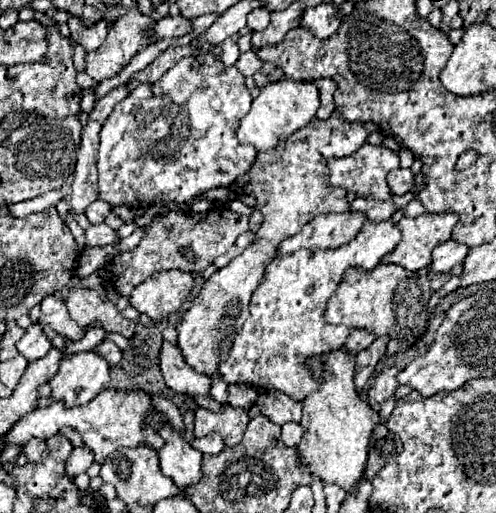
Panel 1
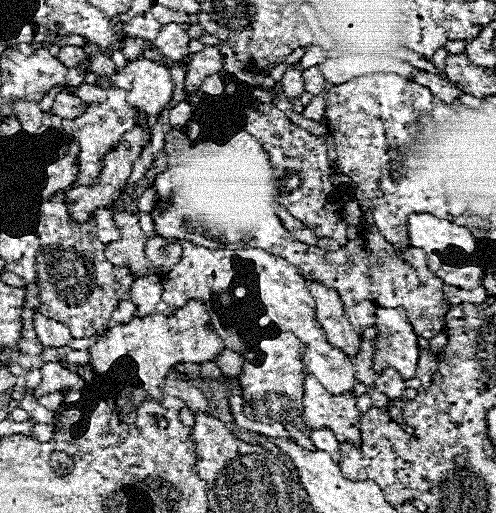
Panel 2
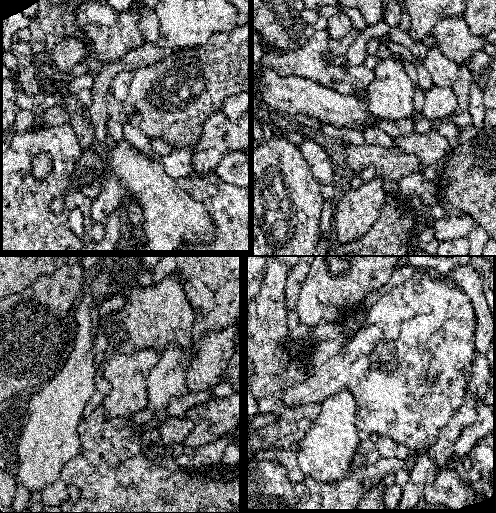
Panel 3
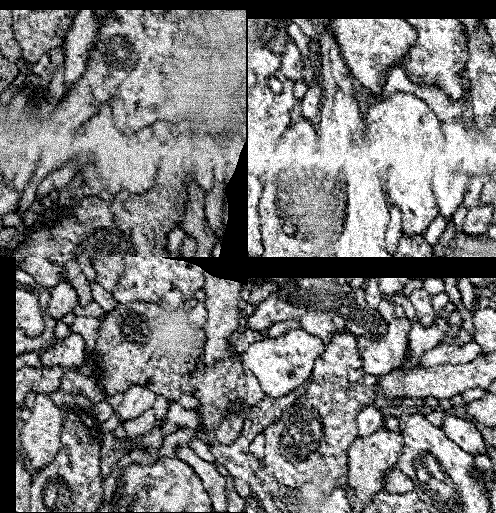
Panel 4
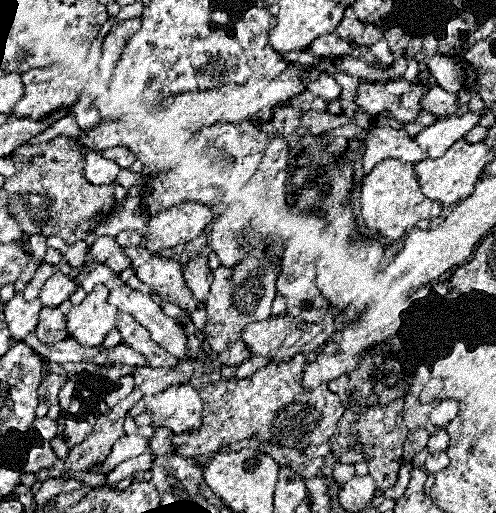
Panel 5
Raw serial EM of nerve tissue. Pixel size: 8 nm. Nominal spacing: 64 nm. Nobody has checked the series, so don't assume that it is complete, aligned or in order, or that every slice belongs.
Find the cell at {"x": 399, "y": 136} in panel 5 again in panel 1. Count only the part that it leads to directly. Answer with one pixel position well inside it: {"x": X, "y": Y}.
{"x": 329, "y": 231}

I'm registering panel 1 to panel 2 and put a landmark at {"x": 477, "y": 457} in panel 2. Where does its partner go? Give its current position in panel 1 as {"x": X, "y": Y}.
{"x": 489, "y": 106}

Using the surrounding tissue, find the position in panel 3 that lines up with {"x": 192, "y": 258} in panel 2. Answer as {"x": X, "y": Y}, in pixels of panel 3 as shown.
{"x": 238, "y": 194}

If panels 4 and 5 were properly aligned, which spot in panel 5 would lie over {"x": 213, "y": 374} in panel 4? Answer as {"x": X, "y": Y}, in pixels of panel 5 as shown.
{"x": 37, "y": 120}

